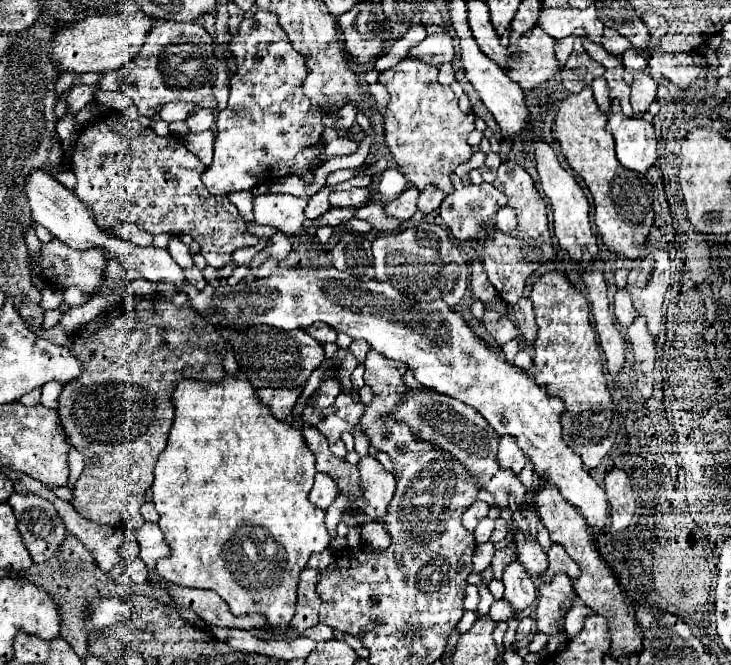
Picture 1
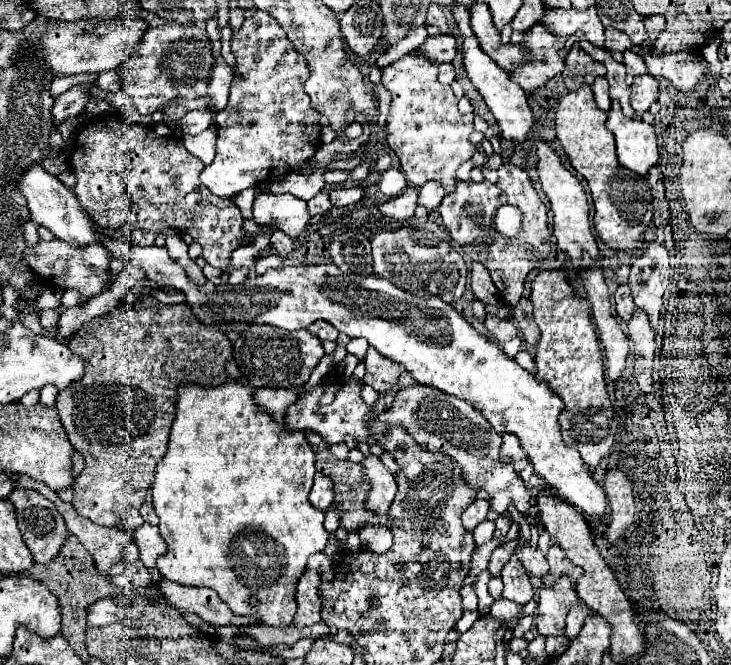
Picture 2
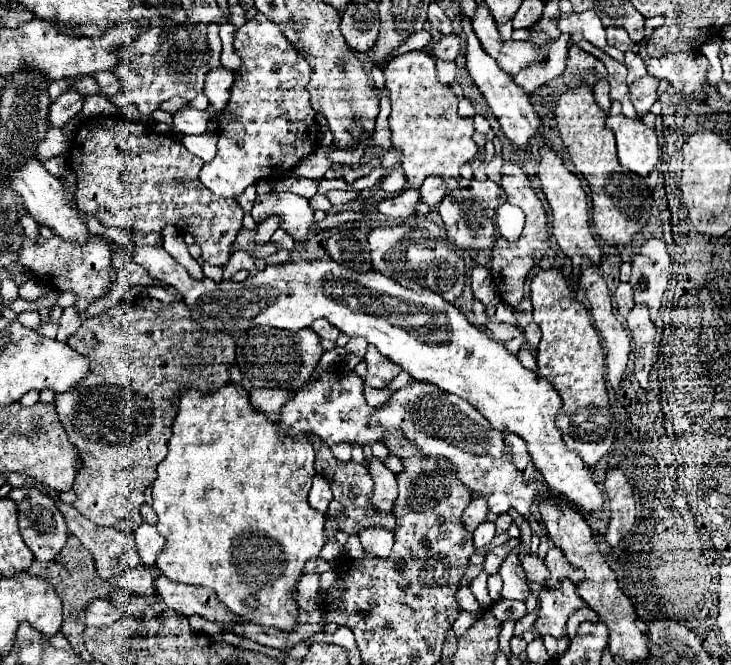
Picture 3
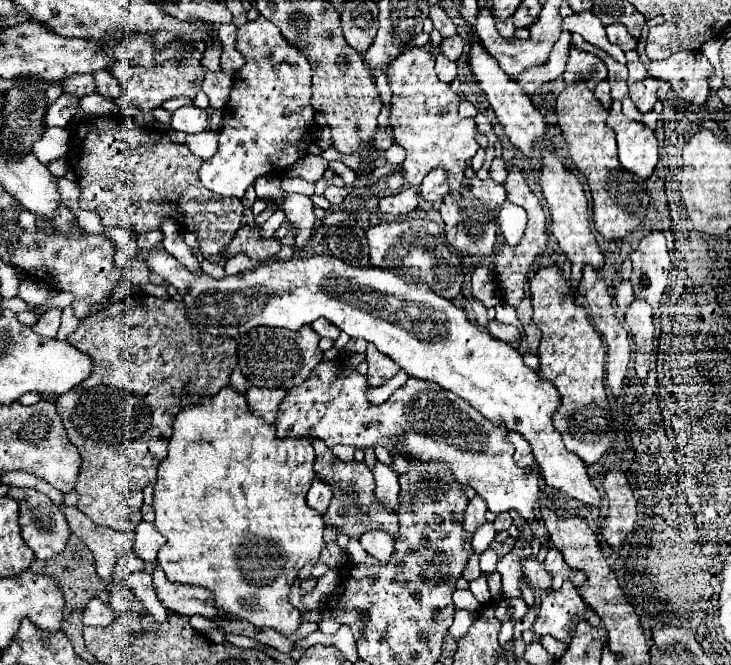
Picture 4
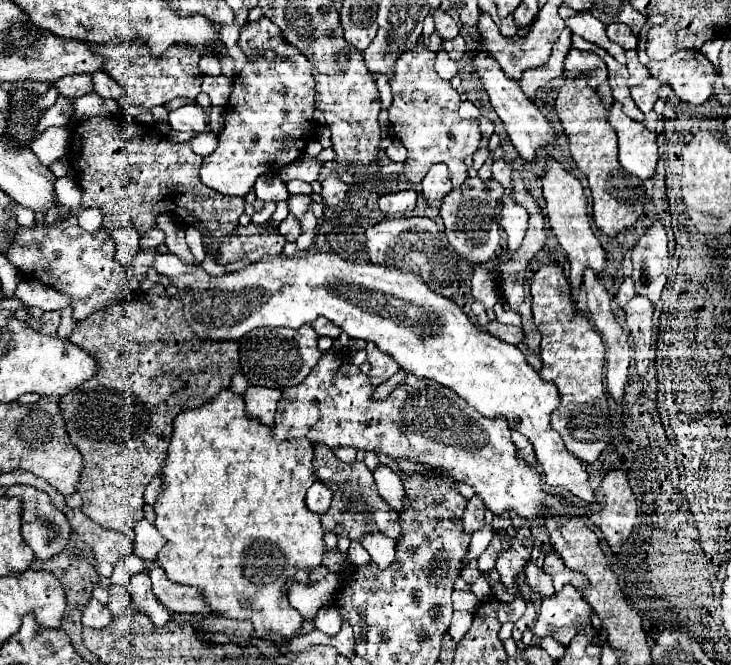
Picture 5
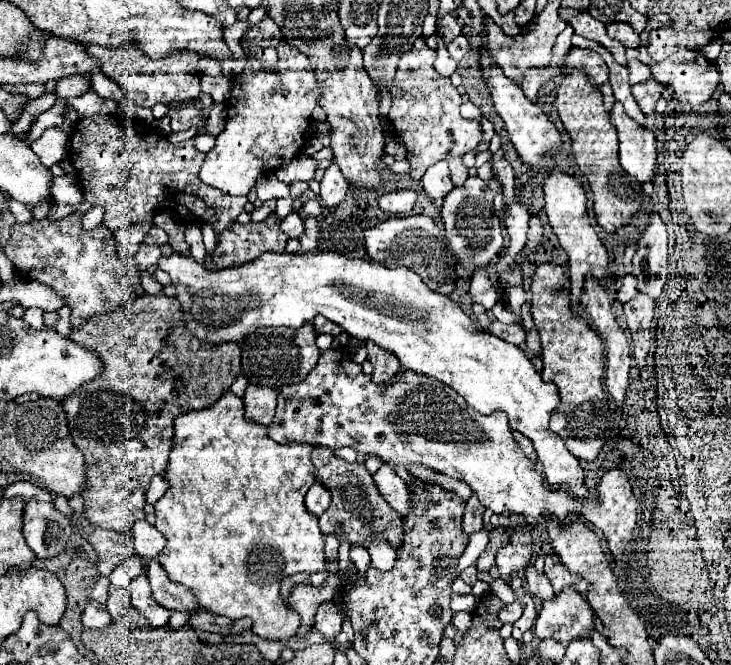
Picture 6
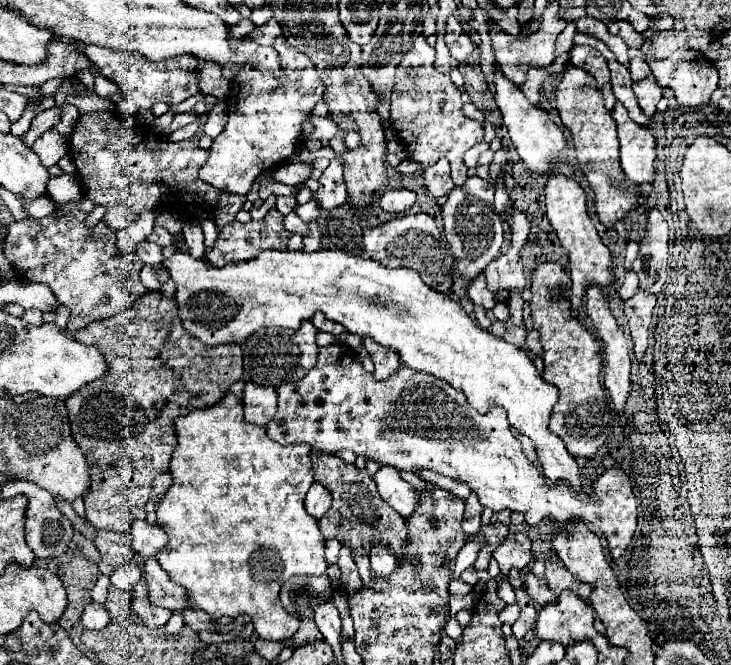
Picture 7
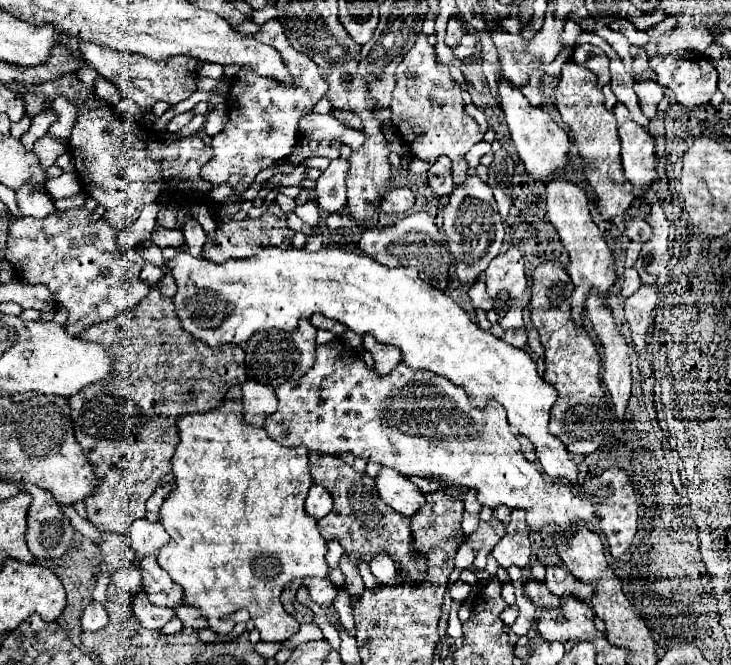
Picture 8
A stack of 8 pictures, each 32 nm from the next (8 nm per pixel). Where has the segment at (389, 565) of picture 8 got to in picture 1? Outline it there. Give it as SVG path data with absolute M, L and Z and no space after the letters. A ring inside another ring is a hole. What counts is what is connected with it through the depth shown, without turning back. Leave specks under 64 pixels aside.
M372 522L362 526L362 540L376 550L386 550L390 546L390 534L386 532L384 524Z

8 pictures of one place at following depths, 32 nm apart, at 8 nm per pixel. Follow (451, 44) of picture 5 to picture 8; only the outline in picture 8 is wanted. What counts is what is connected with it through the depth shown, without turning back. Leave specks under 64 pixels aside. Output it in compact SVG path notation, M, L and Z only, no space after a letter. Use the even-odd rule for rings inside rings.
M462 36L462 38L460 38L460 44L452 48L452 54L454 54L458 60L466 60L466 58L472 56L472 52L476 50L476 46L478 46L476 38L464 38L464 36Z

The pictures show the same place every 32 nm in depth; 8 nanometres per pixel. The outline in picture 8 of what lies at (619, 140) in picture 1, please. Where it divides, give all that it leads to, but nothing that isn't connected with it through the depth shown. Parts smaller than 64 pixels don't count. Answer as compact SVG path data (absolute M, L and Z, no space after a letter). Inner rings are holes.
M624 104L614 106L614 116L618 120L618 136L622 144L622 168L632 186L642 188L656 180L656 154L654 138L646 128L638 126L628 118L628 108Z

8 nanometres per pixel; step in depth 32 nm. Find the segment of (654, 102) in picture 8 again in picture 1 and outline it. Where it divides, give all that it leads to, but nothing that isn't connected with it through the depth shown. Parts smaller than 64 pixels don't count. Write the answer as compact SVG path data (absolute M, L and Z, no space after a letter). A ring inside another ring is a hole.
M646 72L636 74L636 78L632 82L632 94L630 94L634 114L644 114L648 110L648 106L656 98L656 88L658 88L658 84L650 74L646 74Z

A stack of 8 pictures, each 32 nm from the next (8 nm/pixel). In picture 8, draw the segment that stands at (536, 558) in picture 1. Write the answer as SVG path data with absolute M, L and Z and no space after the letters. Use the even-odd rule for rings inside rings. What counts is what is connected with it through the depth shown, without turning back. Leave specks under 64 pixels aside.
M532 576L526 578L524 590L526 590L528 598L534 602L534 606L538 606L538 608L548 608L548 606L556 608L558 602L560 602L560 598L554 596L554 594L546 588L544 582L536 582Z

